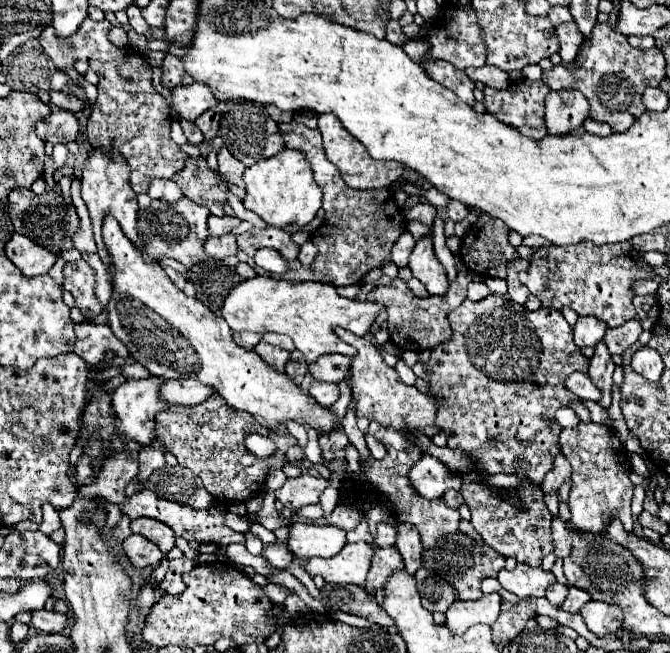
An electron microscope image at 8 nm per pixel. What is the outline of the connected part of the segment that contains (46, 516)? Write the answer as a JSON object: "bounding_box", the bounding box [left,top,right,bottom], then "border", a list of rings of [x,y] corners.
{"bounding_box":[39,502,61,534],"border":[[[43,502],[43,522],[39,524],[39,530],[45,534],[51,534],[53,530],[57,530],[61,526],[59,520],[59,510],[55,510],[51,504]]]}

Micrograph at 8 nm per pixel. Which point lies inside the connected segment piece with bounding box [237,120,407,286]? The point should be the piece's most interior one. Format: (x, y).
(356, 222)

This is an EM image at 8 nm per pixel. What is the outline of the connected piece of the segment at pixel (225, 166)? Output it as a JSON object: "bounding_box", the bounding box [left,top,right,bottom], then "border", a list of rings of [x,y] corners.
{"bounding_box":[219,146,245,188],"border":[[[223,146],[221,152],[219,152],[219,174],[221,174],[227,182],[233,182],[233,184],[237,184],[239,188],[243,188],[243,186],[245,186],[245,182],[243,182],[243,178],[241,178],[243,170],[245,170],[245,166]]]}

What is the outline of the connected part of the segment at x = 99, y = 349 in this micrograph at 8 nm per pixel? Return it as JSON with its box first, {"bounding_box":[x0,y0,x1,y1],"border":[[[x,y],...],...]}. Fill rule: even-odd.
{"bounding_box":[73,322,129,366],"border":[[[81,322],[75,326],[75,332],[77,332],[77,340],[75,340],[73,352],[81,356],[87,364],[93,364],[93,366],[101,364],[107,352],[113,352],[115,356],[121,356],[121,358],[129,356],[127,346],[121,340],[117,340],[117,336],[111,334],[107,324],[93,326],[93,324]]]}

